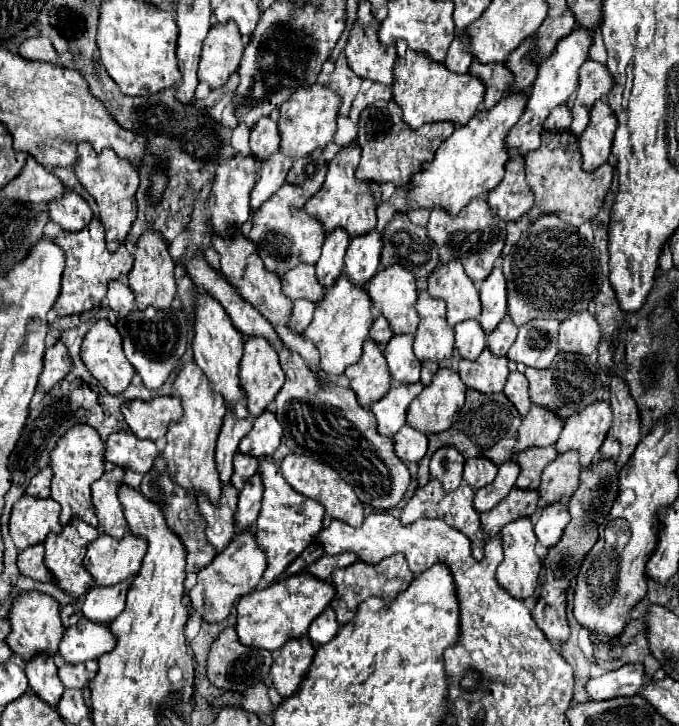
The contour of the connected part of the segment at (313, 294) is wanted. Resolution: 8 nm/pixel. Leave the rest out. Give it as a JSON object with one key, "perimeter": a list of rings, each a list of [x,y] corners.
{"perimeter":[[[299,264],[297,268],[285,272],[281,276],[281,284],[283,284],[285,296],[289,296],[291,300],[307,298],[311,302],[319,302],[325,292],[325,288],[321,288],[321,284],[317,284],[315,268],[309,264]]]}

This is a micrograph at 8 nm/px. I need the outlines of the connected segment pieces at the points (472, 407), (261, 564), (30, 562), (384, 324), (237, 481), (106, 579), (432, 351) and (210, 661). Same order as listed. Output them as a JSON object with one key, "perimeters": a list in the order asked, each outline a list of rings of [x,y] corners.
{"perimeters":[[[[467,390],[467,400],[459,414],[455,416],[453,424],[449,430],[439,432],[439,434],[429,434],[429,450],[419,462],[419,472],[417,472],[417,486],[425,486],[429,482],[429,460],[437,448],[451,446],[457,448],[465,460],[483,456],[491,460],[495,466],[507,462],[513,458],[511,450],[517,440],[517,428],[521,426],[521,416],[517,416],[513,404],[509,404],[507,396],[503,392],[499,394],[483,394],[477,390]]],[[[253,530],[237,532],[231,544],[221,554],[217,554],[209,566],[197,572],[197,584],[187,592],[187,596],[191,598],[193,612],[197,612],[201,620],[209,624],[225,620],[235,600],[257,588],[263,570],[265,570],[265,554],[261,552],[261,548],[257,548],[257,542],[253,540]]],[[[35,544],[35,546],[29,546],[23,552],[19,552],[17,568],[19,568],[21,576],[33,578],[37,582],[51,582],[53,580],[53,576],[49,576],[47,568],[43,564],[43,544]]],[[[377,316],[375,318],[375,322],[373,322],[373,326],[371,326],[371,334],[369,334],[379,346],[385,346],[389,340],[391,340],[391,336],[393,336],[393,332],[389,332],[389,322],[383,318],[383,316]]],[[[237,452],[237,456],[233,456],[233,476],[231,476],[231,484],[241,490],[245,486],[245,482],[257,474],[257,464],[259,460],[257,458],[251,458],[251,456],[241,456]]],[[[127,532],[121,540],[101,534],[89,544],[85,554],[85,568],[93,576],[95,584],[109,586],[135,576],[141,568],[141,560],[147,552],[147,544],[141,536]]],[[[425,288],[417,292],[415,310],[419,314],[419,328],[415,332],[415,356],[419,360],[447,360],[455,348],[453,328],[445,320],[445,302],[429,296]]],[[[225,628],[217,640],[211,644],[209,650],[209,658],[207,658],[207,678],[213,686],[221,688],[221,690],[235,690],[235,692],[243,692],[249,686],[255,686],[257,682],[261,682],[263,676],[269,674],[273,656],[269,652],[265,652],[263,648],[245,648],[239,640],[237,634],[233,632],[233,628]]]]}

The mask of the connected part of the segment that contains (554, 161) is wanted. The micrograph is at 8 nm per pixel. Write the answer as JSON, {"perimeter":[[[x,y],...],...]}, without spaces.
{"perimeter":[[[541,132],[541,146],[537,152],[525,156],[525,176],[535,194],[535,206],[515,222],[507,222],[505,252],[519,240],[519,234],[533,224],[533,220],[545,214],[557,214],[561,220],[573,226],[581,226],[591,220],[605,198],[605,192],[613,180],[613,166],[601,164],[597,170],[585,172],[581,168],[581,156],[577,148],[577,136],[573,132]]]}

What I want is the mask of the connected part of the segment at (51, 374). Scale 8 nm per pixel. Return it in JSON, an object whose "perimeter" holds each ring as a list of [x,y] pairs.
{"perimeter":[[[55,342],[45,350],[43,362],[45,362],[45,368],[39,378],[39,384],[49,392],[49,388],[53,388],[53,384],[65,378],[67,372],[71,370],[71,358],[69,358],[67,346],[63,342]]]}

